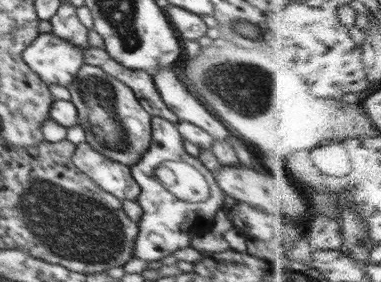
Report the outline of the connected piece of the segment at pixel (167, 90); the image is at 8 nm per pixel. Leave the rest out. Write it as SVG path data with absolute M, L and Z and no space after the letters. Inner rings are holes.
M173 66L158 69L153 82L164 103L179 117L180 122L188 122L206 131L214 140L230 142L230 131L206 110L198 98L182 83L173 70Z

